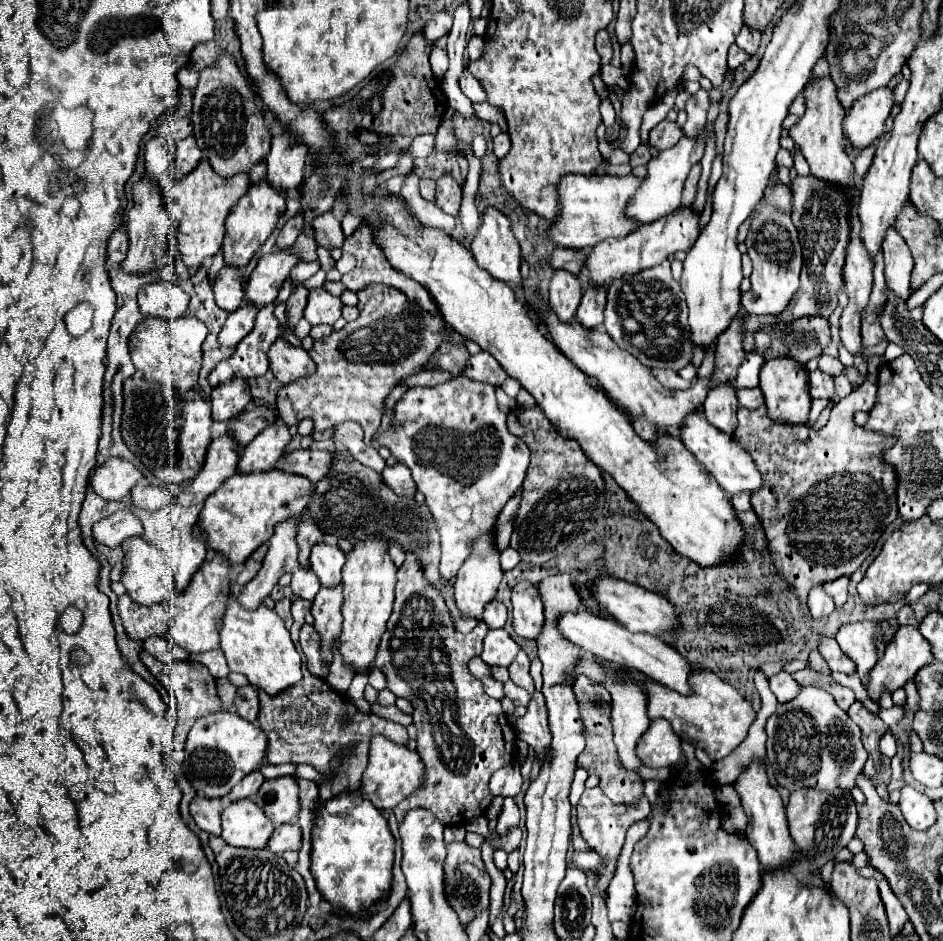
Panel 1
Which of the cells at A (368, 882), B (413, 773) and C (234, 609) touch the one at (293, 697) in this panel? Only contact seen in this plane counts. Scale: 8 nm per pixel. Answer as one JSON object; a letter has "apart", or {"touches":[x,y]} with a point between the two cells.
{"A":{"touches":[346,792]},"B":{"touches":[368,752]},"C":{"touches":[301,669]}}

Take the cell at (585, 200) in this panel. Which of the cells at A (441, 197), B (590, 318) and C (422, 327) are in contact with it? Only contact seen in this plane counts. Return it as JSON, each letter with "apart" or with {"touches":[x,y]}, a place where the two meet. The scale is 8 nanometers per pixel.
{"A":"apart","B":"apart","C":"apart"}

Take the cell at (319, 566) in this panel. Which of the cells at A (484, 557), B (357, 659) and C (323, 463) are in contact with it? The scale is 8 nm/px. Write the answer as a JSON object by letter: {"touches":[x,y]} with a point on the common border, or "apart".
{"A":"apart","B":{"touches":[342,568]},"C":"apart"}

